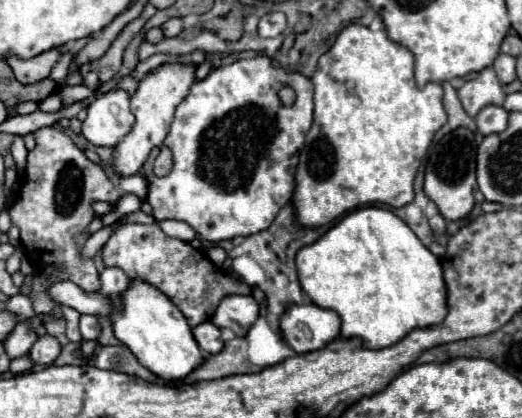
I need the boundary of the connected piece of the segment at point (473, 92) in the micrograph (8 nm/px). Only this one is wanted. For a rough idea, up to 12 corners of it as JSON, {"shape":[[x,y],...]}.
{"shape":[[491,67],[465,81],[457,93],[475,117],[485,105],[505,101],[503,85]]}

